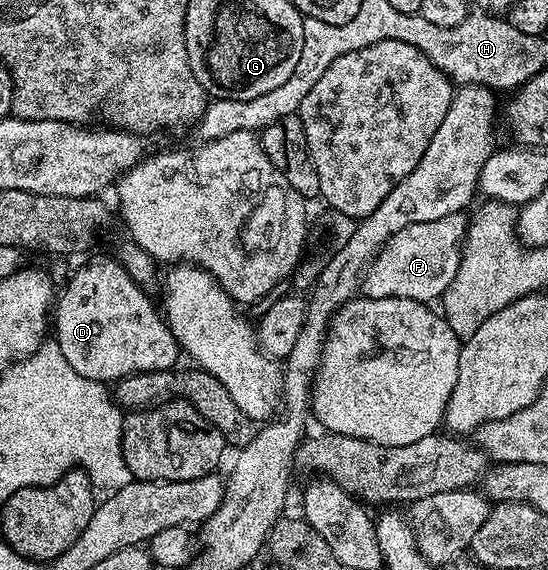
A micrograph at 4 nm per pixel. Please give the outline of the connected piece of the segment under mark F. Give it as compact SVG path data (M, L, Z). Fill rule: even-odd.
M459 213L400 229L367 266L364 272L365 294L372 299L404 297L427 305L441 300L458 272L467 226L467 216Z

